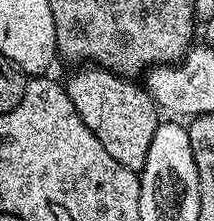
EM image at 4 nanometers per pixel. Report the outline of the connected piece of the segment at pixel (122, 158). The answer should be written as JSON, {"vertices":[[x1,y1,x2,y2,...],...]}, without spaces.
{"vertices":[[86,65,76,71,65,82,65,88,83,123,102,142,114,161,131,171,142,171,146,153,160,124,160,111,152,96,143,86,134,84,137,82,95,65]]}

